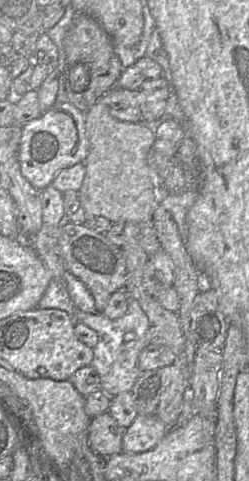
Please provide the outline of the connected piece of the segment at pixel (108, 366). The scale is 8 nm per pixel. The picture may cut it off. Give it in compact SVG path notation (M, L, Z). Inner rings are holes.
M128 297L128 309L126 314L119 319L112 320L103 313L77 313L77 321L95 330L98 335L97 345L94 347L94 357L92 366L97 371L101 389L110 397L116 396L121 392L131 392L137 378L141 374L138 367L138 358L142 350L151 343L150 324L146 313L143 311L139 302L132 297ZM133 332L136 339L125 341L126 333Z

